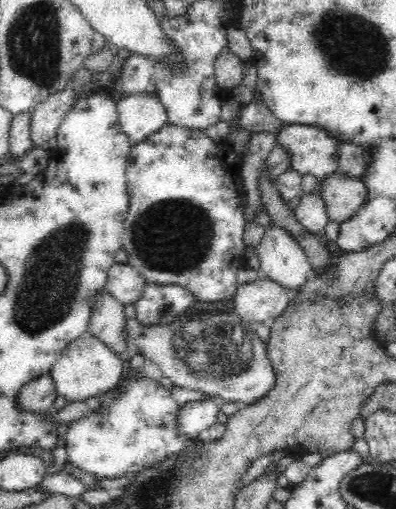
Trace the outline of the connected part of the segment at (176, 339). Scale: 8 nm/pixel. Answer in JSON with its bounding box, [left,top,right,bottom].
[126,310,277,406]

